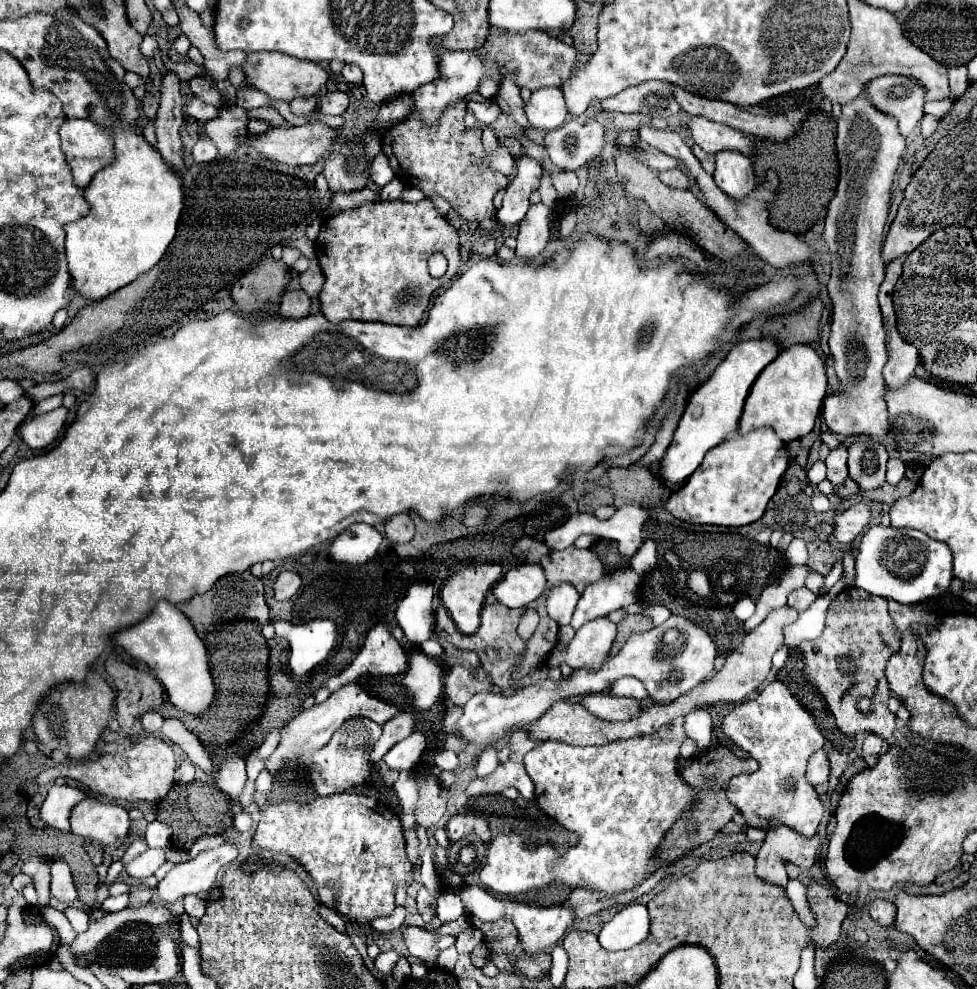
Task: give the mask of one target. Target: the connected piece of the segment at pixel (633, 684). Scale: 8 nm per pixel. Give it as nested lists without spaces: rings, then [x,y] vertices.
[[[623,677],[619,681],[615,681],[615,685],[611,687],[611,693],[615,697],[629,697],[639,701],[646,699],[649,695],[643,687],[643,683],[635,677]]]

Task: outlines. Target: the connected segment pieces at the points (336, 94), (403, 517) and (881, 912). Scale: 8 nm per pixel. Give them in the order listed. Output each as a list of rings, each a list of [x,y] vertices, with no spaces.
[[[327,91],[319,99],[319,113],[323,115],[341,115],[349,105],[349,97],[343,91]]]
[[[407,511],[391,517],[389,521],[385,521],[385,535],[393,541],[393,543],[407,543],[413,539],[413,521],[409,517]]]
[[[875,899],[871,905],[869,905],[869,913],[871,917],[881,925],[881,927],[891,927],[895,923],[895,903],[891,901],[883,901],[883,899]]]

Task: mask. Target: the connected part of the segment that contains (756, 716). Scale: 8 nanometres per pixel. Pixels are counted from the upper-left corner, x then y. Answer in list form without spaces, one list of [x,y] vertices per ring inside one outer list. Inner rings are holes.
[[[771,681],[755,699],[731,709],[723,721],[723,731],[759,763],[755,773],[735,775],[727,787],[727,799],[741,811],[747,825],[763,829],[787,825],[805,837],[811,837],[817,831],[825,809],[813,785],[805,779],[805,771],[811,753],[821,749],[825,739],[819,733],[815,719],[801,709],[801,703],[787,685]],[[759,819],[763,819],[765,825],[759,825]]]

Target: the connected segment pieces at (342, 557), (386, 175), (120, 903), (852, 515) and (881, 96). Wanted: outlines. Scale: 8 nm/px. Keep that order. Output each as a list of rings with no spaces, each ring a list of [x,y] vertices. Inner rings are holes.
[[[355,523],[351,529],[345,529],[331,545],[329,555],[333,561],[349,563],[349,565],[363,565],[377,555],[381,533],[373,525]]]
[[[379,153],[371,165],[371,179],[379,185],[379,187],[385,187],[387,183],[391,183],[395,177],[391,165],[389,165],[389,159],[385,153]]]
[[[119,895],[119,897],[107,897],[103,901],[103,911],[107,913],[115,913],[115,911],[121,911],[129,905],[129,895]]]
[[[863,501],[855,503],[849,509],[845,509],[843,513],[839,513],[833,521],[835,521],[835,537],[837,537],[837,541],[843,543],[843,545],[849,545],[869,525],[869,521],[871,521],[869,505],[863,503]]]
[[[883,75],[867,85],[867,101],[879,111],[895,117],[899,121],[899,131],[907,137],[923,117],[925,89],[915,79]]]

